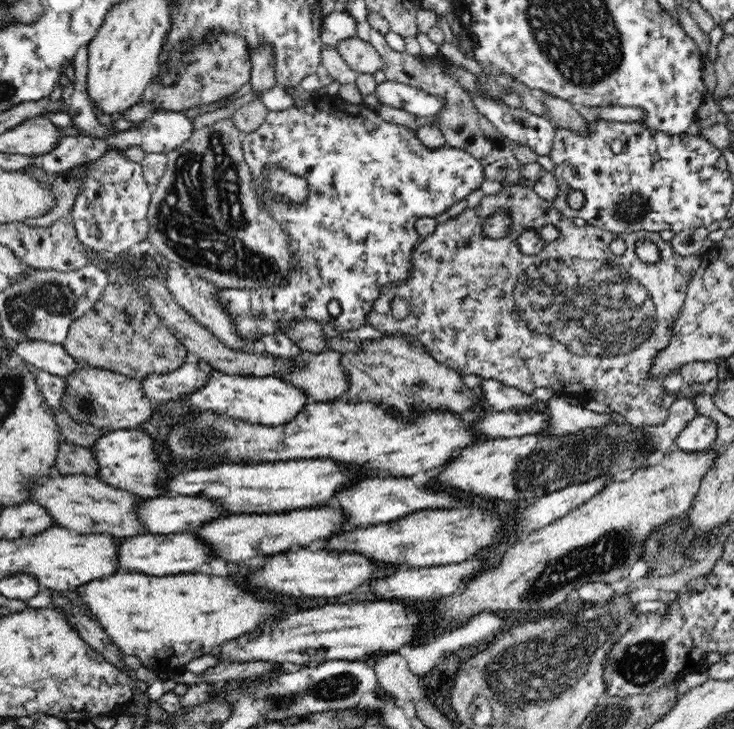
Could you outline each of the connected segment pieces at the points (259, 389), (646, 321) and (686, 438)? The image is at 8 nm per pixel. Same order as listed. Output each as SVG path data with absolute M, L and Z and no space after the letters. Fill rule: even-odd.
M201 360L198 363L200 363L200 366L205 365L204 369L208 373L208 382L202 388L178 398L180 401L187 402L190 407L209 408L220 414L227 414L252 424L278 426L278 424L290 422L302 410L304 404L311 402L304 395L302 389L292 385L292 383L286 383L276 376L226 374Z
M521 181L521 183L508 183L502 188L497 196L485 196L478 207L467 209L457 218L449 219L444 224L437 224L435 232L424 240L420 240L411 257L412 269L410 276L404 282L390 282L384 284L378 292L378 298L372 302L372 310L366 314L367 324L374 327L377 331L385 334L400 333L406 339L418 340L426 350L438 361L463 374L475 374L484 379L496 379L506 386L514 386L531 394L538 386L552 388L554 394L564 398L576 398L579 404L584 405L589 400L596 400L605 404L613 412L621 414L627 422L633 427L642 425L660 426L669 415L667 402L669 394L662 388L662 380L648 379L648 370L652 366L654 356L668 346L672 337L672 326L676 321L676 316L682 310L684 304L687 286L695 270L698 270L703 262L701 255L688 256L683 258L675 254L670 247L670 243L664 242L656 232L646 232L644 230L636 233L613 234L606 230L601 230L594 226L585 225L578 228L573 224L573 220L564 217L558 210L555 210L550 202L540 198L533 190L530 184ZM496 214L507 214L511 220L510 231L502 238L488 238L484 235L484 222L490 220ZM552 225L558 229L560 235L553 241L547 243L546 248L536 254L536 256L525 256L518 250L517 238L527 230L543 228ZM615 238L622 238L626 243L626 253L624 256L614 256L610 252L610 242ZM638 241L652 241L660 250L660 260L655 264L642 262L636 255L636 246ZM392 298L406 298L410 304L411 313L403 320L396 320L390 314L390 300Z
M696 415L675 438L678 449L684 452L706 450L717 442L716 423L704 415Z

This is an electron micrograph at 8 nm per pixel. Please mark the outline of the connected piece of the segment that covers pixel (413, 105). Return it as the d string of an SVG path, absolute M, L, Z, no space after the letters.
M390 80L378 84L375 92L382 104L405 110L416 116L432 116L447 107L441 96Z

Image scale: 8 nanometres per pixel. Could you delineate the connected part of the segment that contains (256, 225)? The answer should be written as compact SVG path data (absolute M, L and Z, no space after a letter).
M231 118L221 119L215 121L211 126L205 125L199 130L193 131L192 136L190 136L186 142L182 142L180 146L176 146L174 150L170 150L170 152L167 153L168 158L165 173L162 175L158 186L154 187L151 194L151 202L147 214L148 221L150 222L148 239L153 248L155 248L155 251L166 257L174 266L184 269L194 268L203 279L214 283L218 289L236 287L242 290L254 290L264 287L285 285L286 280L289 279L289 274L301 268L298 267L298 263L292 258L294 256L294 251L290 249L288 235L282 231L278 222L275 222L265 210L261 210L259 200L257 200L257 196L251 185L253 176L249 164L245 161L245 156L243 155L242 136L242 132L236 128Z

